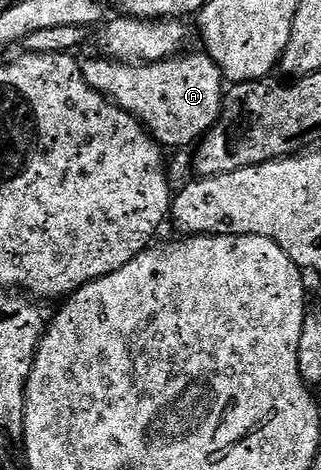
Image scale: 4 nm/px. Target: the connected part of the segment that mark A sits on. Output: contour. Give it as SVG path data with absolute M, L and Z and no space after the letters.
M178 53L156 61L122 61L100 57L82 62L80 68L91 89L134 115L162 148L185 149L188 143L193 145L204 139L220 119L221 101L227 90L219 65L215 65L210 55L185 54Z

